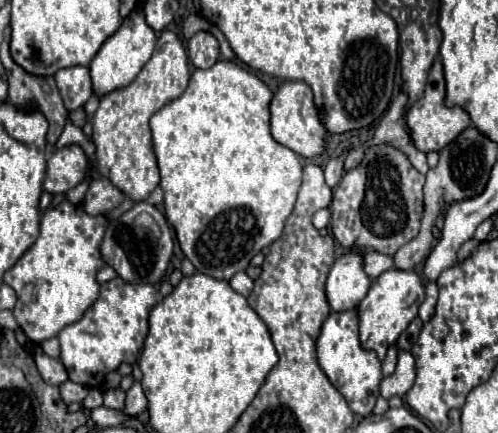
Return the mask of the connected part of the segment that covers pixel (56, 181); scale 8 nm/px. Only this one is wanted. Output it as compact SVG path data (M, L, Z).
M67 145L55 151L47 161L47 177L43 187L51 195L65 193L85 179L85 171L87 171L87 157L83 149L79 145Z

